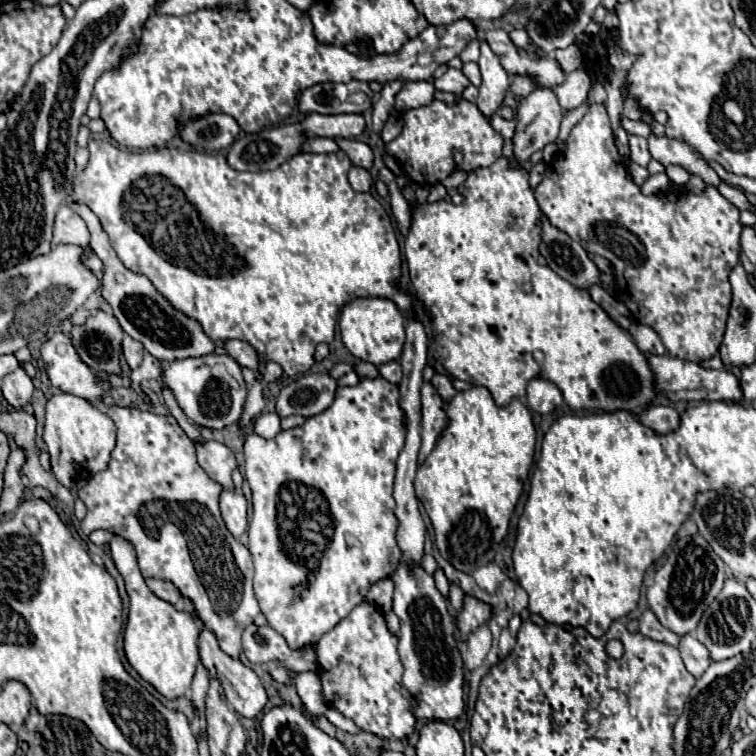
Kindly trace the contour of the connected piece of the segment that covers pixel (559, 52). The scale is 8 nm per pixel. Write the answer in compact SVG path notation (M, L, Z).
M569 45L565 49L555 49L553 51L553 59L559 63L563 73L571 73L571 71L575 71L581 65L583 55L581 55L577 45Z

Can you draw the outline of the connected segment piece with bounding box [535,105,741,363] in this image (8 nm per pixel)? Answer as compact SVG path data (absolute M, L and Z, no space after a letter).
M591 105L585 117L571 129L565 157L555 161L551 169L545 169L543 181L535 187L535 199L553 227L575 239L587 253L609 259L613 265L615 297L627 305L639 323L655 329L669 357L699 363L717 355L731 305L729 273L739 263L741 253L739 209L717 187L709 185L701 195L689 191L643 195L631 181L615 147L607 109Z

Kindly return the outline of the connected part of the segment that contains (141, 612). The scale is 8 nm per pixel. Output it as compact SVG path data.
M113 537L109 541L111 559L125 581L125 589L129 595L129 615L127 627L123 633L123 649L129 665L141 675L143 681L151 683L163 697L177 699L189 693L191 679L195 673L195 665L199 661L199 647L197 635L203 627L199 619L193 615L175 611L175 607L149 591L145 579L137 567L135 549L127 539Z

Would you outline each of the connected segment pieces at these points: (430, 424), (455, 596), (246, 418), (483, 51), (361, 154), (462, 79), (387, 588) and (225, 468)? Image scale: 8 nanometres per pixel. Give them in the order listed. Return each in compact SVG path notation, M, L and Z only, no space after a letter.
M425 383L421 387L421 405L423 405L423 423L421 423L423 429L421 429L419 463L423 463L423 459L433 451L435 441L447 423L445 415L447 405L439 399L439 395L435 395L435 387L431 387L431 383Z
M449 583L449 611L453 613L453 617L455 617L455 613L459 613L461 611L461 607L463 607L463 591L455 585L455 583Z
M255 381L251 387L249 387L249 393L247 393L247 403L245 403L245 409L243 409L243 417L241 417L241 423L247 425L251 423L253 417L261 415L263 411L263 387L259 381Z
M478 38L480 43L479 67L483 75L483 83L479 87L477 107L489 119L493 113L499 111L507 89L509 89L509 75L501 67L498 57L489 48L489 45Z
M337 137L335 143L339 145L339 149L343 149L347 153L347 157L351 159L353 165L363 167L367 171L373 167L373 151L367 143L361 143L355 139L341 139L341 137Z
M449 69L443 77L435 79L435 89L437 91L451 91L451 93L461 93L469 85L469 79L463 75L459 69Z
M381 579L379 583L375 583L375 587L371 587L371 591L367 593L367 601L371 605L375 605L383 613L391 611L391 605L393 605L393 581L391 579Z
M209 439L209 441L195 443L195 451L197 451L197 463L205 469L205 473L213 481L223 485L223 489L233 491L231 473L237 465L235 465L235 457L231 449L219 441Z

